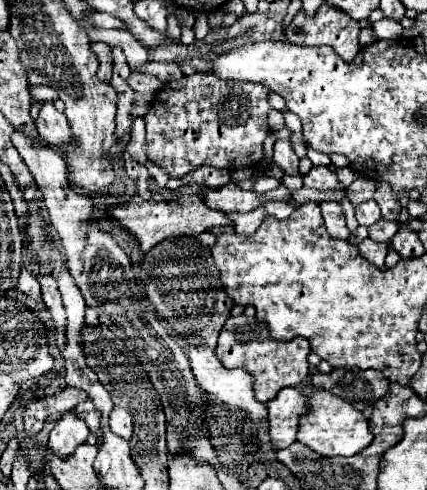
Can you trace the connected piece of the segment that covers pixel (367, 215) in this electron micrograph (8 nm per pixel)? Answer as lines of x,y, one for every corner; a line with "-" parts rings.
373,199
361,203
355,209
355,215
357,215
359,225
365,225
365,227
369,227
369,225
373,225
373,223
377,223
381,219
381,211
379,211
379,207
377,207
377,203

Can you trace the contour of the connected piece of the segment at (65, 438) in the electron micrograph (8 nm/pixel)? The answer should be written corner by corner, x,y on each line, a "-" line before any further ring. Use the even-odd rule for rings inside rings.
67,411
61,415
59,421
55,421
47,445
59,457
67,457
79,443
87,441
87,435
89,435
87,423
81,417
77,417
73,411

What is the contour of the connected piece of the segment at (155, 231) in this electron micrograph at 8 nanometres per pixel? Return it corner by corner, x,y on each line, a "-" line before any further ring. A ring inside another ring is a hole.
183,195
183,199
175,201
175,203
167,203
167,201
143,201
141,197
135,197
131,201
127,201
125,205
117,205
109,209
109,215
113,219
117,219
125,229
129,229
135,239
141,245
141,251
149,251
151,247
155,247
157,243
171,239
171,237
185,237
185,235
197,235
207,231
209,227
215,225
231,225
231,221
225,217
225,213
209,209
203,199
199,199
197,195

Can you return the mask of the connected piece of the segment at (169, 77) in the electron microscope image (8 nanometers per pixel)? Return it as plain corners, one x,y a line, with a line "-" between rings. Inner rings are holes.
150,60
145,69
149,71
149,74
161,77
161,79
163,79
163,83
179,81
179,79
183,79
183,77
185,77
185,75
183,75
183,71
181,71
181,67
179,67
176,62
157,63

